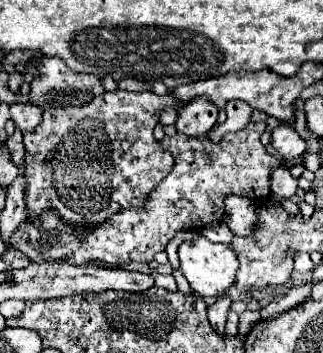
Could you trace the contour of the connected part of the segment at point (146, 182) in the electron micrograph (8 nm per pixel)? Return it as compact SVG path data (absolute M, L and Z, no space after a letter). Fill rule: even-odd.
M123 89L109 91L93 99L85 109L47 109L39 129L23 135L25 145L25 187L27 187L27 209L29 217L39 217L41 211L53 209L61 213L63 221L73 225L97 225L109 219L121 209L137 209L145 203L145 197L157 187L157 183L173 167L173 157L163 151L155 137L153 127L159 121L159 113L165 107L181 109L183 103L167 95L155 95L153 91L129 93Z

